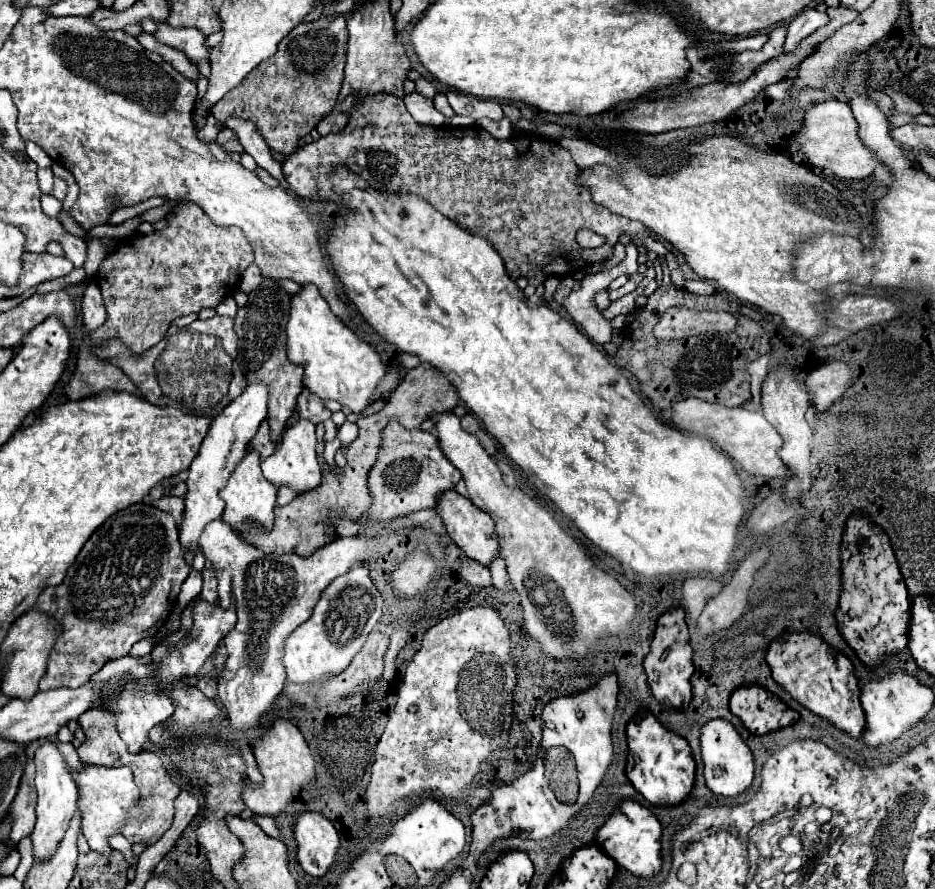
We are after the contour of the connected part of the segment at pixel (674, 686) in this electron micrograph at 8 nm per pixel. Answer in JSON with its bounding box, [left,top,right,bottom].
[645,609,693,709]

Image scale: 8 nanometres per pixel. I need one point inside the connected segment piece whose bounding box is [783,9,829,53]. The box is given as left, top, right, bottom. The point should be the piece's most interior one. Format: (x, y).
(803, 25)

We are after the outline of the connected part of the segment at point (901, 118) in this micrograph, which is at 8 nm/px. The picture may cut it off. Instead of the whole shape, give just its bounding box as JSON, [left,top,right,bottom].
[887,109,917,129]

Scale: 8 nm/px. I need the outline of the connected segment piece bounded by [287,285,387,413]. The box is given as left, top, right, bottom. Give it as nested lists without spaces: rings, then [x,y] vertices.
[[[313,285],[301,287],[301,291],[291,297],[291,313],[287,321],[287,357],[289,361],[303,365],[303,385],[311,393],[321,399],[335,399],[353,413],[361,413],[371,403],[373,391],[387,375],[377,351],[363,343],[333,315]]]

